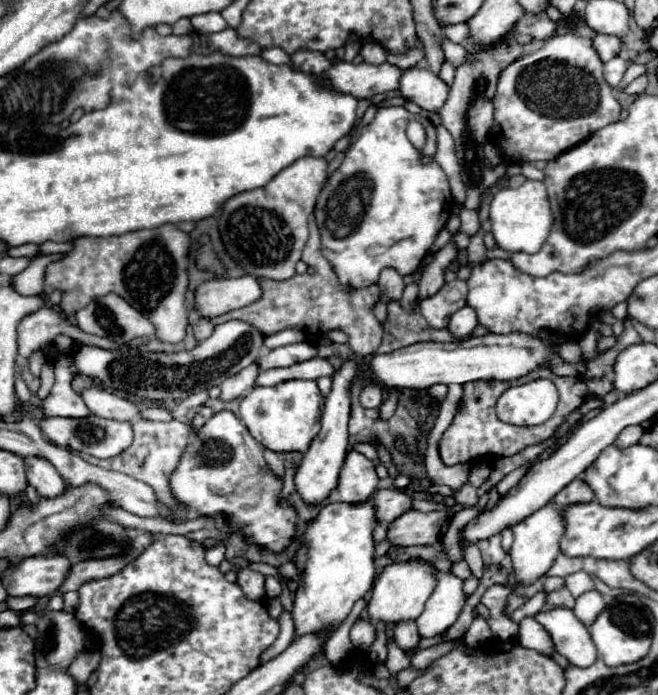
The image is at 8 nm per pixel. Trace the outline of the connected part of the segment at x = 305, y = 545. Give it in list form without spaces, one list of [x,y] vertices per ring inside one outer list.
[[[373,501],[361,505],[329,503],[309,521],[303,531],[301,547],[295,553],[295,565],[301,571],[301,581],[293,599],[295,639],[307,633],[331,633],[351,613],[357,599],[361,599],[375,581],[373,565]]]

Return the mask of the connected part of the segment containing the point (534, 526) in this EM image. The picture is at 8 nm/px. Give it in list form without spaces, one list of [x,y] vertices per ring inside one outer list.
[[[553,501],[551,505],[545,505],[543,509],[531,513],[531,517],[525,517],[523,521],[519,521],[519,525],[513,527],[515,541],[511,545],[511,557],[513,557],[513,573],[519,585],[529,585],[549,571],[555,557],[559,555],[559,541],[563,533],[565,533],[563,509]]]

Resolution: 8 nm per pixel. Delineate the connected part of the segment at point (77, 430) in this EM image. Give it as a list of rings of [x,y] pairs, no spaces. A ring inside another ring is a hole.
[[[89,415],[85,419],[67,419],[67,417],[43,417],[39,421],[41,431],[45,433],[45,437],[59,447],[69,447],[73,451],[81,451],[81,453],[89,453],[93,457],[99,459],[109,459],[119,455],[121,451],[125,451],[131,441],[133,441],[133,429],[131,423],[121,423],[121,421],[111,421],[111,419],[103,419],[97,415]]]

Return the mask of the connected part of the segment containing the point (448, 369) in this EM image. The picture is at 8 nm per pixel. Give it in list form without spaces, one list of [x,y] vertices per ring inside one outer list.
[[[513,331],[507,335],[495,335],[495,333],[487,333],[481,337],[471,335],[463,341],[451,341],[451,343],[415,343],[387,355],[375,355],[369,367],[375,371],[377,379],[383,381],[387,387],[429,389],[435,383],[463,385],[479,379],[513,381],[541,367],[551,369],[553,353],[561,357],[565,363],[585,363],[583,351],[577,341],[545,343],[535,335]]]

